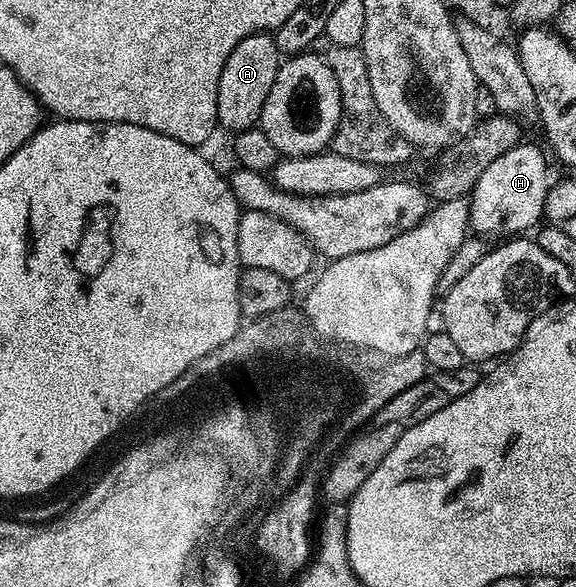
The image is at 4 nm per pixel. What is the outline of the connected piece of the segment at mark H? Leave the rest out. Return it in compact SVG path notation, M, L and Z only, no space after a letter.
M521 142L498 156L477 178L468 201L470 227L480 236L506 238L526 232L545 213L546 196L550 187L548 162L541 148Z

